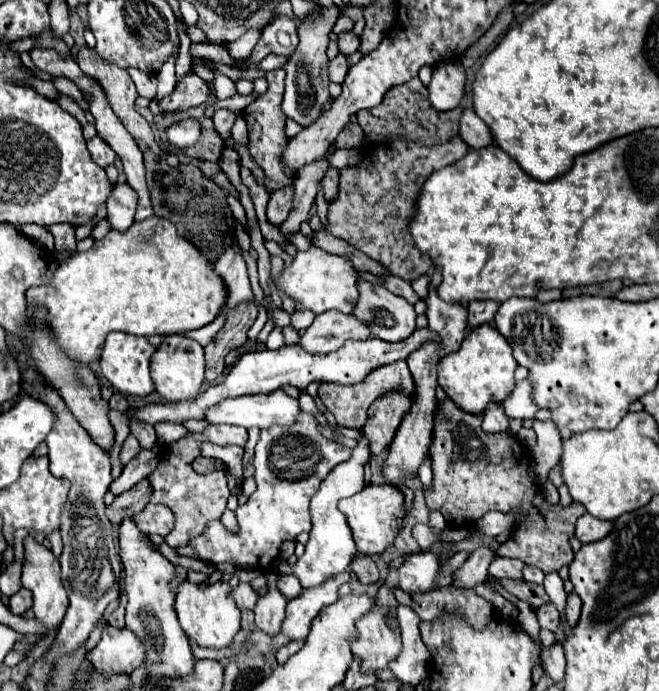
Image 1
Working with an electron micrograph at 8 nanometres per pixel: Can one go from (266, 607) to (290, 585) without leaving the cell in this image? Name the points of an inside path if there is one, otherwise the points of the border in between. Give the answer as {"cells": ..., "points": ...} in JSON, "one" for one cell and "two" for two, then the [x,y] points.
{"cells":"two","points":[[280,575],[278,587],[282,590],[282,593],[285,595],[285,598],[288,601]]}

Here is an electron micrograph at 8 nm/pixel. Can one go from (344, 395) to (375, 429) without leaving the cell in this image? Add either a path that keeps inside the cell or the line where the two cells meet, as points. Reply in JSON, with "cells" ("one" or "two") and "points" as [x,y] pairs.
{"cells":"two","points":[[362,431],[368,418],[368,409],[370,409],[373,402],[379,396],[383,396],[383,394],[390,391],[397,391],[412,397]]}

